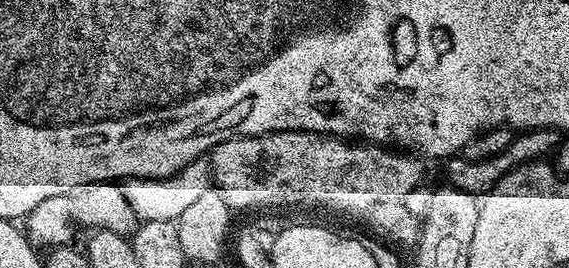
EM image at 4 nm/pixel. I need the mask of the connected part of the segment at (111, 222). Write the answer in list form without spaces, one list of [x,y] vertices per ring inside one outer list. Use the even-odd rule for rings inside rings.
[[[118,182],[86,183],[80,187],[69,189],[69,193],[61,193],[57,197],[49,197],[37,205],[25,216],[25,234],[30,243],[39,249],[61,247],[72,242],[71,234],[80,223],[86,229],[112,231],[118,235],[130,236],[137,227],[137,216],[133,205],[125,197],[122,186]]]

